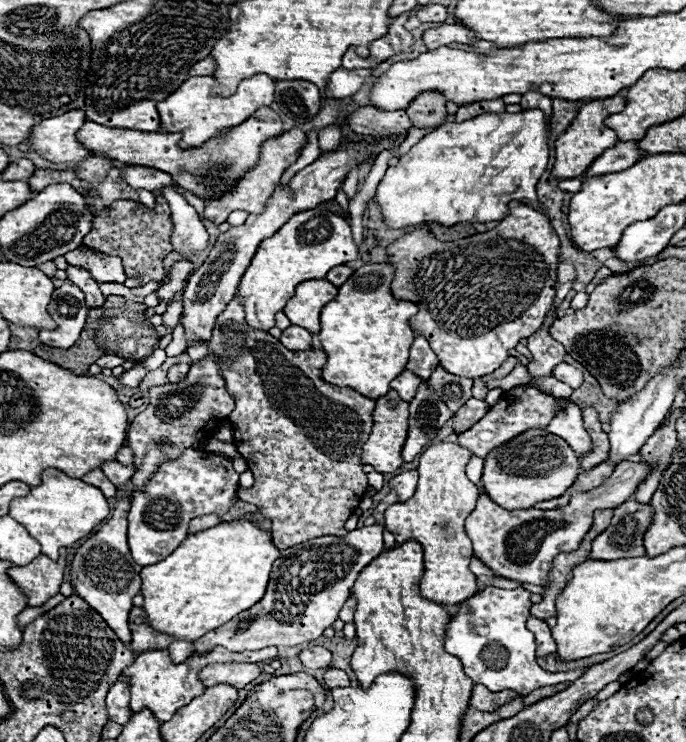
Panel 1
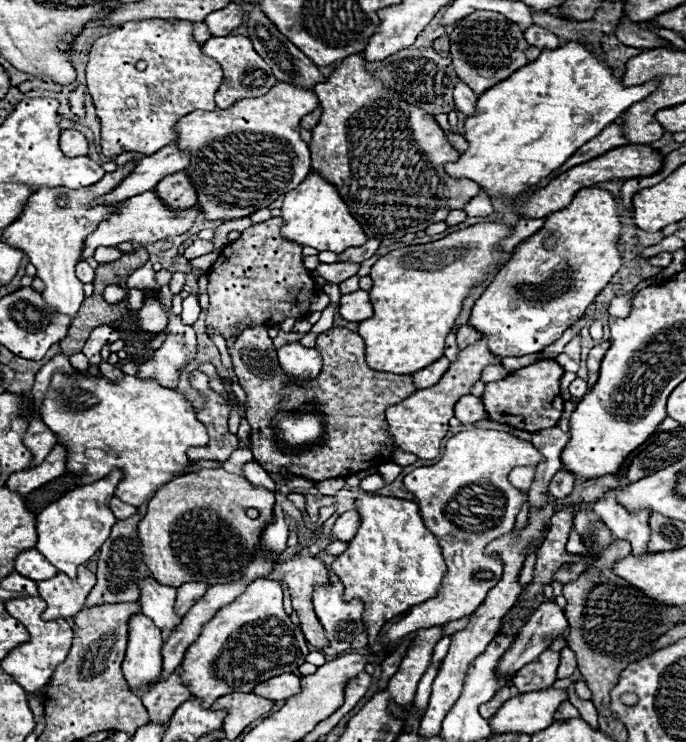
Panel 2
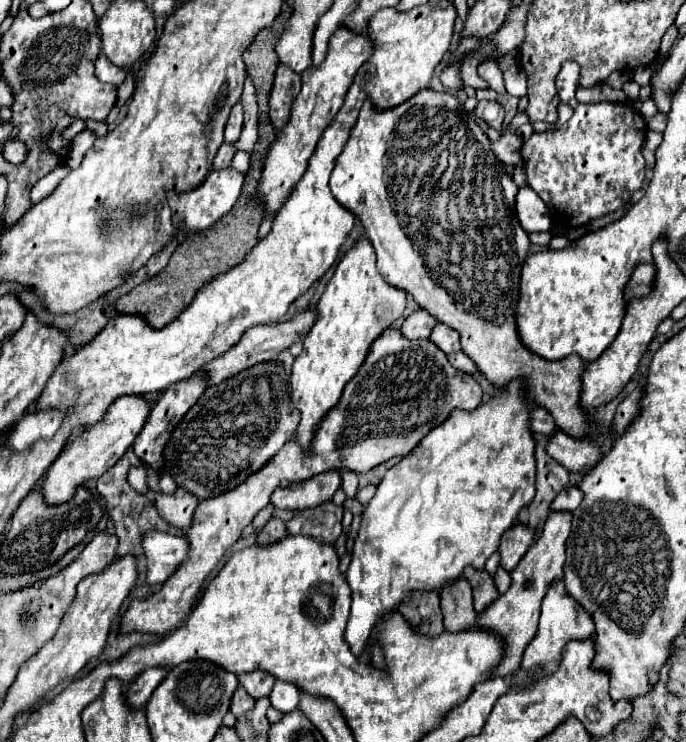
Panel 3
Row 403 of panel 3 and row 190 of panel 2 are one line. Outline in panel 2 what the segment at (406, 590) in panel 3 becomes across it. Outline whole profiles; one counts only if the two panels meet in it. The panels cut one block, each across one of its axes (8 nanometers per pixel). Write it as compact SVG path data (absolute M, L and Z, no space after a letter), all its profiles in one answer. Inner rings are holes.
M566 42L560 48L542 50L534 62L518 68L508 80L492 86L478 98L478 114L468 118L464 124L464 136L470 148L460 156L458 162L446 164L446 172L454 178L464 176L474 180L480 184L480 188L488 190L490 196L518 196L558 170L582 144L598 136L632 104L650 96L652 90L658 88L660 80L662 78L654 78L638 86L624 86L622 78L614 76L608 62L596 58L580 42Z

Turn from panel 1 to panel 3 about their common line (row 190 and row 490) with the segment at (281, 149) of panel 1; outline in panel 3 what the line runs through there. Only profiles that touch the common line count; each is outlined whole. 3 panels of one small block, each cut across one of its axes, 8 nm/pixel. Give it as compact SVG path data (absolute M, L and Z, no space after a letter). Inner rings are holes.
M392 328L384 330L384 334L380 338L376 338L376 342L372 344L368 358L362 364L360 372L346 384L338 406L324 416L324 420L314 436L312 450L304 452L300 446L296 446L296 440L288 440L282 446L282 450L276 454L276 458L268 460L268 466L264 466L264 470L258 470L256 474L252 474L252 478L246 478L246 482L236 486L236 490L218 494L216 498L204 498L198 502L196 514L192 518L192 526L188 528L188 534L186 534L188 544L190 544L186 562L182 562L176 568L172 578L168 578L168 582L164 582L158 592L150 594L144 600L130 602L128 610L124 612L124 616L120 620L120 632L128 634L128 632L136 630L136 632L144 632L144 634L166 634L166 632L172 632L174 628L178 628L182 624L184 616L192 610L204 578L214 570L214 566L226 554L226 550L234 542L240 540L242 530L254 520L254 516L264 506L270 504L270 494L274 488L280 486L282 480L302 482L306 478L312 478L316 474L330 472L330 470L352 470L358 474L368 472L394 456L410 454L432 428L440 426L450 416L452 410L456 410L456 408L474 410L480 406L480 400L482 400L482 388L478 386L478 382L470 374L456 370L448 362L446 354L440 348L436 348L430 340L406 340L400 334L400 330L392 330Z

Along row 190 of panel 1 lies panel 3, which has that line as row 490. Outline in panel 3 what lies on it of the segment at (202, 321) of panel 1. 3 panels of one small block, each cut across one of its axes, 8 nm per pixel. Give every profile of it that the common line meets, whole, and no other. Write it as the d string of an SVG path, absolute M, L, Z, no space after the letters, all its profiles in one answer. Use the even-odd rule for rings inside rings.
M332 470L332 472L324 472L324 474L316 474L304 482L292 482L288 486L278 486L272 492L272 506L274 508L284 508L284 510L306 510L308 506L320 506L320 502L328 502L334 492L340 488L340 472Z

